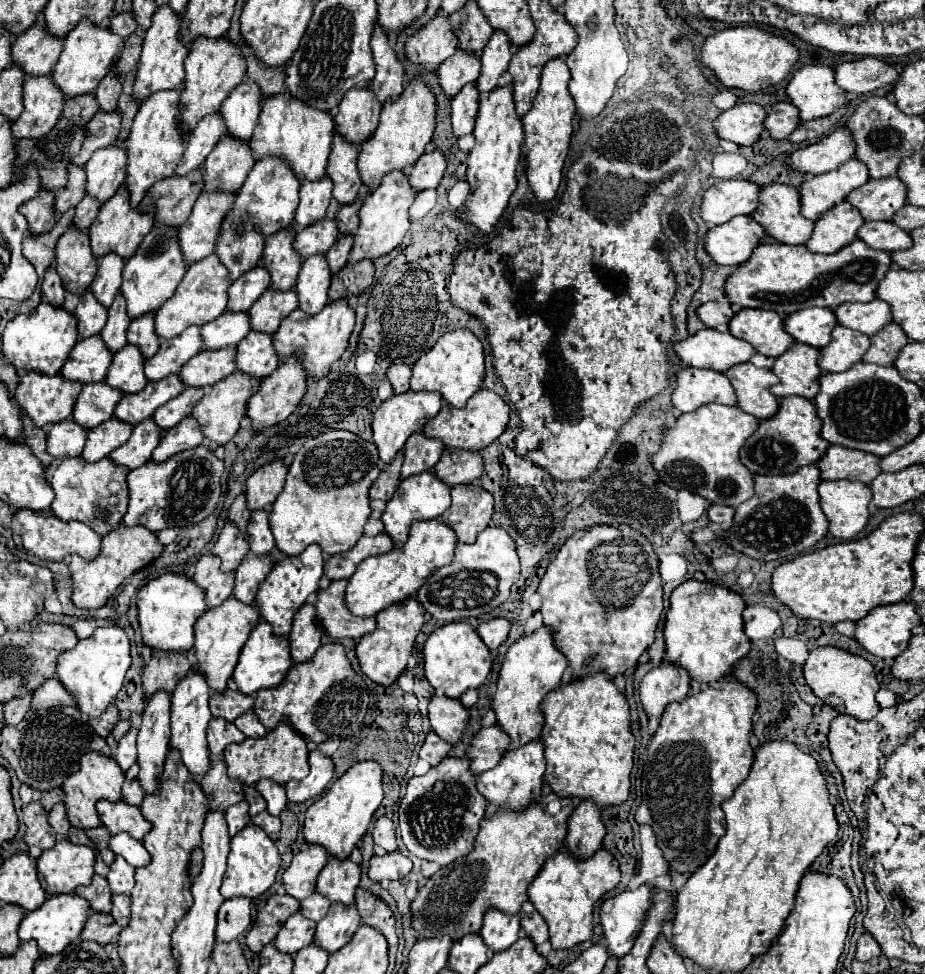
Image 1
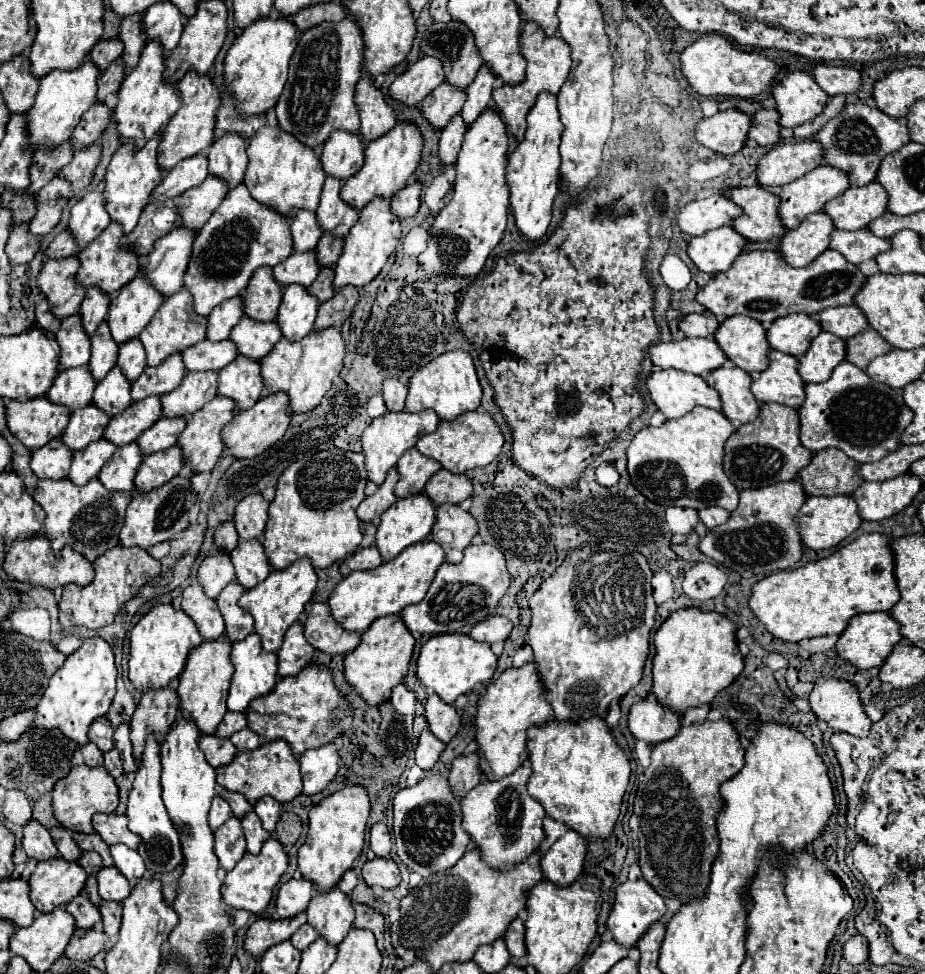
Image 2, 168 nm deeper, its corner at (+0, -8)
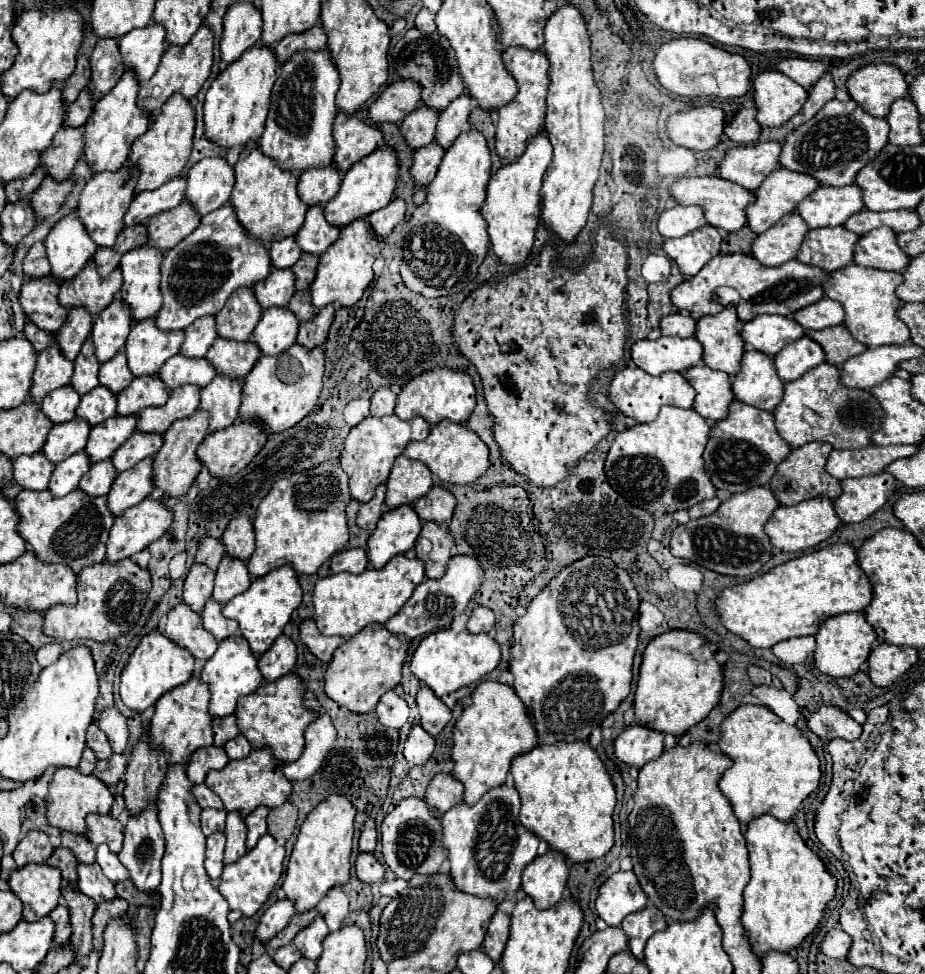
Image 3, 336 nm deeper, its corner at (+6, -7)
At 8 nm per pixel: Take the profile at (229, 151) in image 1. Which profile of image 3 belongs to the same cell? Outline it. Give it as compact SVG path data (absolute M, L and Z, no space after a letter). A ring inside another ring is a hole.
M183 201L179 207L153 215L147 221L149 245L159 247L161 251L169 251L181 239L185 239L193 229L199 227L199 213L189 201Z

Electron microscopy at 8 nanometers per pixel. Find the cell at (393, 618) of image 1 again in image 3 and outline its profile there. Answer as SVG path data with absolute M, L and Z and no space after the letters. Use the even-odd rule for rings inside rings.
M381 623L363 627L335 651L325 671L325 693L349 711L371 713L381 695L395 689L401 681L401 667L405 663L407 649L409 641L405 635L393 635Z

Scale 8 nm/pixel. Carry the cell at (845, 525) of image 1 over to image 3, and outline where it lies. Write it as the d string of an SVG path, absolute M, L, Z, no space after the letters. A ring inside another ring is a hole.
M813 497L807 501L801 501L799 505L791 505L791 507L779 507L771 519L765 525L765 531L771 539L771 543L781 549L781 551L805 551L811 549L815 545L819 545L821 541L829 539L837 527L841 525L841 519L835 511L835 501L829 497Z

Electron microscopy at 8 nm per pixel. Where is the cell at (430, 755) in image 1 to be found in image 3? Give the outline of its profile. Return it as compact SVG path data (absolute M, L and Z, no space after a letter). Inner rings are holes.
M415 725L403 749L403 755L409 761L409 765L423 765L433 751L435 751L435 739L421 725Z

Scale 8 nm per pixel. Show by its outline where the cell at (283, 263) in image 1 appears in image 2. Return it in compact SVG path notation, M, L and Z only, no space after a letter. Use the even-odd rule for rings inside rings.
M257 268L255 276L251 276L251 284L247 284L241 296L245 316L257 322L273 320L281 304L281 290L283 288L273 280L271 268Z

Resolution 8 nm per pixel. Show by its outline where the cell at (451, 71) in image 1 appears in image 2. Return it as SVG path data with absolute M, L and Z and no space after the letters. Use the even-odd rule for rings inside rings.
M443 82L421 102L421 112L435 130L443 130L451 122L451 118L461 112L463 104L465 90L449 88L447 82Z

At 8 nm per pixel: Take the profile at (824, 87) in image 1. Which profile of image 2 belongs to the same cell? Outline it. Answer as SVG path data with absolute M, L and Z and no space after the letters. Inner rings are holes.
M791 72L783 76L771 90L779 112L779 126L795 128L813 120L827 104L827 94L807 72Z

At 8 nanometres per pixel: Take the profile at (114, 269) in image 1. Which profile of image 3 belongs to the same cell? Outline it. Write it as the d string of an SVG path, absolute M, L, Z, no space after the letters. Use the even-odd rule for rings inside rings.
M73 307L69 309L69 317L63 323L63 327L57 331L57 341L61 351L67 355L67 359L75 359L83 341L91 335L93 317L85 307Z

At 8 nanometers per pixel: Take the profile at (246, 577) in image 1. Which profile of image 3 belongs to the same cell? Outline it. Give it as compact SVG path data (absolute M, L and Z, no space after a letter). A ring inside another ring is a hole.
M209 599L201 613L205 629L211 631L217 641L223 641L223 639L239 633L239 623L233 619L227 619L221 611L223 611L223 605L215 603L215 599Z

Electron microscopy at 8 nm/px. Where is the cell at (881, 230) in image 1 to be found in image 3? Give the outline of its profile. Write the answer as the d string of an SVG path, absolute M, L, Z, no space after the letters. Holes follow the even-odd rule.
M825 227L811 229L799 251L799 261L825 267L827 271L837 271L853 263L853 255L859 243L859 235L845 227Z

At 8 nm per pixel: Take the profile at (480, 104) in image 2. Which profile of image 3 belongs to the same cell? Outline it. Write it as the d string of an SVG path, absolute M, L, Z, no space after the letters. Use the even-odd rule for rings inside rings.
M465 91L461 97L457 97L453 103L449 103L447 109L441 111L439 123L437 123L437 135L435 141L441 147L451 147L457 135L467 129L469 123L469 111L471 111L471 95Z

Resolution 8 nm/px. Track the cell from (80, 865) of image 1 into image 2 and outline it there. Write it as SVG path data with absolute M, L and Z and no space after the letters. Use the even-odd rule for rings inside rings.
M51 858L37 864L29 878L33 906L47 914L73 900L85 886L85 870L77 862Z

